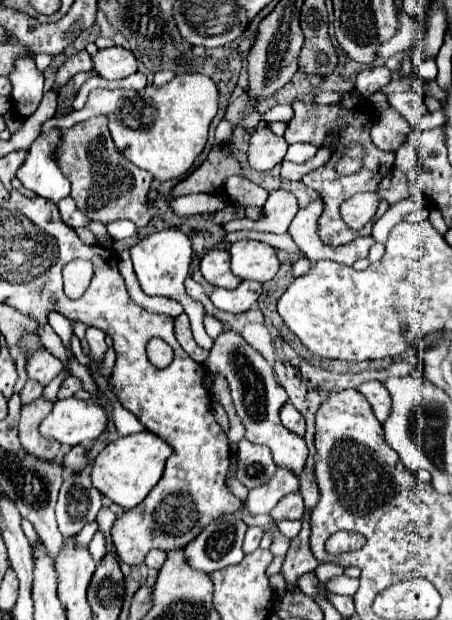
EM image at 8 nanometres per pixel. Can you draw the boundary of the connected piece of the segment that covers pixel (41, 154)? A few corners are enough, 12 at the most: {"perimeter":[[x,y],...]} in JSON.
{"perimeter":[[58,128],[40,134],[16,172],[28,190],[58,204],[70,182],[52,158]]}

